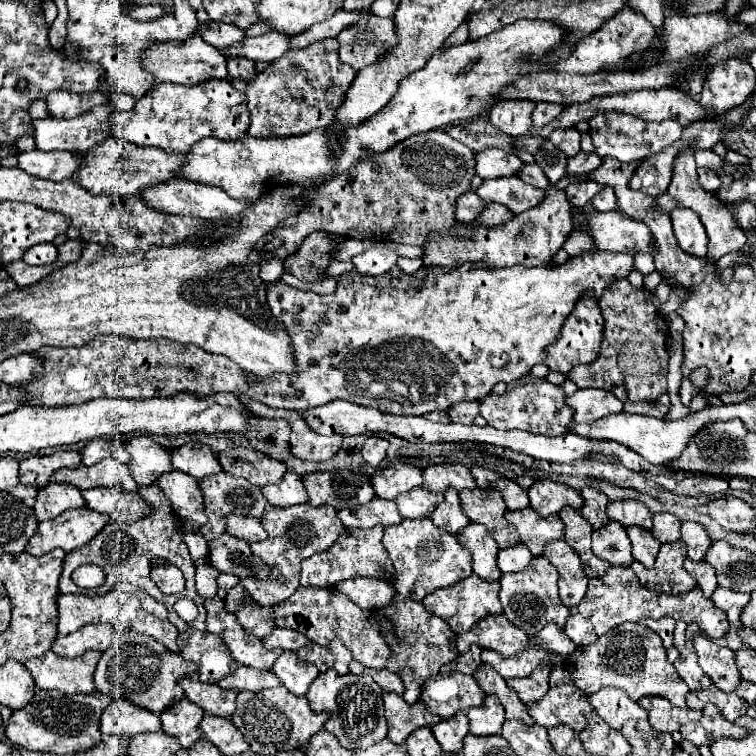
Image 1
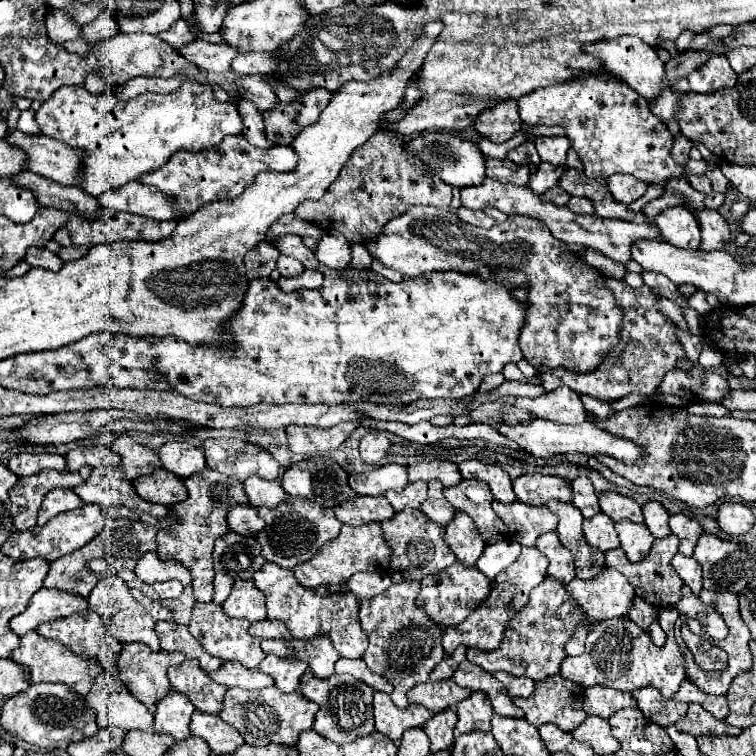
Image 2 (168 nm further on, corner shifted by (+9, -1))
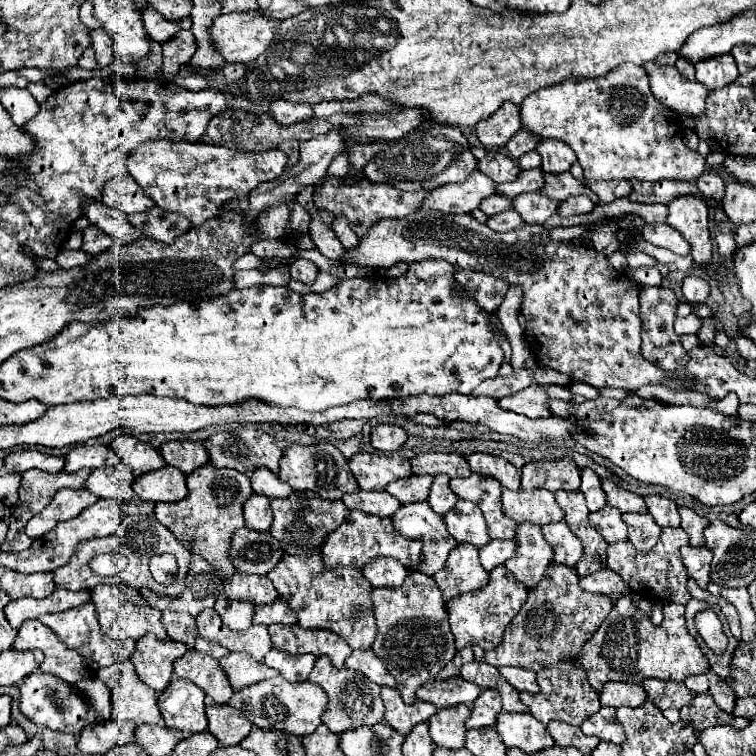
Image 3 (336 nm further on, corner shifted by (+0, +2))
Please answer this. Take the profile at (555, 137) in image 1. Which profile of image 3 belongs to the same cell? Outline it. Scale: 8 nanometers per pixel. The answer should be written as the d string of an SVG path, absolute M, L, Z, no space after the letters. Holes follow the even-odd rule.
M541 139L537 145L537 153L543 157L541 169L545 169L545 173L569 171L571 165L577 161L573 149L559 139Z

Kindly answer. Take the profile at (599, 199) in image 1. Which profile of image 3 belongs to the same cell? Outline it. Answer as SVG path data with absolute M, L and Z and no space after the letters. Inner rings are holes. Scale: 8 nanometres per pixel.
M577 195L577 197L571 197L569 201L563 201L559 205L559 215L561 217L569 217L569 215L587 215L593 211L593 201L587 197L587 195Z

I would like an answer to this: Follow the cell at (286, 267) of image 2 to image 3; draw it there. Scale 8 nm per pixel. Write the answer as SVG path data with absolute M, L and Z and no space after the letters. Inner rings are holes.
M293 259L289 263L289 271L291 271L291 277L301 283L313 283L317 277L315 263L311 263L307 259Z

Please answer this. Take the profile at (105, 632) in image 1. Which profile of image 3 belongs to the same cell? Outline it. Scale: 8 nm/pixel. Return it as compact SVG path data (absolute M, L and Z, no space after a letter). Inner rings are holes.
M89 603L89 605L81 605L77 609L67 609L67 611L61 611L61 613L51 613L51 615L41 615L39 617L47 627L51 627L57 637L69 645L71 649L79 651L83 657L87 659L93 659L99 667L109 667L113 663L119 663L119 661L129 660L133 655L133 649L135 649L135 641L133 639L125 639L125 641L117 641L109 635L105 635L101 631L101 625L97 621L97 611L95 611L95 605Z

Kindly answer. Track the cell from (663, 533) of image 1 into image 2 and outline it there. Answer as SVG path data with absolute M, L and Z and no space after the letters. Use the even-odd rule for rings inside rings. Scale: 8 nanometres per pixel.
M646 502L642 506L642 512L644 512L644 524L654 534L654 538L670 536L670 526L668 526L670 514L660 502Z

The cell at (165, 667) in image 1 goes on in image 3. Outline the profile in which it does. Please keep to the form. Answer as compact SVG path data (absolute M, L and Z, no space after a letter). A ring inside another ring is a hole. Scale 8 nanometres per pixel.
M149 633L137 641L131 661L135 665L137 677L159 693L165 691L171 683L175 659L179 659L185 653L187 653L185 643L159 641L153 633Z

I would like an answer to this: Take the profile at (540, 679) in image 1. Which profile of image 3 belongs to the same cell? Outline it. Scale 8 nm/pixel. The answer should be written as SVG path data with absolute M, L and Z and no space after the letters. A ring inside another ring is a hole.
M501 667L499 673L519 691L529 691L529 693L537 693L539 685L535 679L535 673L529 669L521 669L521 667Z

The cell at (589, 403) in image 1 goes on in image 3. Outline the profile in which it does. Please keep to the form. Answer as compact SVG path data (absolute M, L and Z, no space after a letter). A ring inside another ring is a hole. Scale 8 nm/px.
M531 383L529 387L499 399L499 405L503 409L509 409L513 413L521 413L525 417L549 417L551 415L549 399L573 401L575 395L571 393L571 389L567 385L537 385L537 383Z

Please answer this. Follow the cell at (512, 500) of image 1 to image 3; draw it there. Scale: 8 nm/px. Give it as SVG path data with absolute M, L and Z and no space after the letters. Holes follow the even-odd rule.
M473 453L473 455L467 457L467 463L469 463L469 467L471 467L473 473L493 477L503 487L507 487L511 491L517 491L519 489L519 479L521 477L519 477L517 469L509 461L505 461L503 457L485 455L485 453Z

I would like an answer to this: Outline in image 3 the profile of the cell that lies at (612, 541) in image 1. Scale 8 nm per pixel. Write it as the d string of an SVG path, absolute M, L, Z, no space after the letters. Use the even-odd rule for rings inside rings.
M603 507L601 511L595 511L589 515L589 523L595 531L603 535L607 543L625 541L627 539L627 525L621 519L621 513L613 507Z

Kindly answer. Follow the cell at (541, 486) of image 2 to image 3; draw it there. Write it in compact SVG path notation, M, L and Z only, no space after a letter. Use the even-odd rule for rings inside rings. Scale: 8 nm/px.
M573 459L559 461L531 461L521 469L521 489L547 489L551 493L563 491L579 491L581 477Z

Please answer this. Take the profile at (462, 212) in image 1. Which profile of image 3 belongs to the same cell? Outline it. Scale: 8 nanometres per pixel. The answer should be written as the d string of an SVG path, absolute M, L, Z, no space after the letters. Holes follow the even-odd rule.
M505 211L505 213L499 213L499 215L493 215L487 219L487 225L495 231L511 231L515 229L517 225L521 225L521 217L513 211Z

